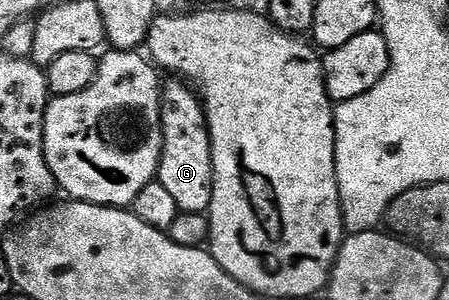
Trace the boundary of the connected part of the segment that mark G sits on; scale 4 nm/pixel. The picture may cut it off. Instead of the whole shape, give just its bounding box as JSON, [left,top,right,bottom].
[157,81,213,213]

